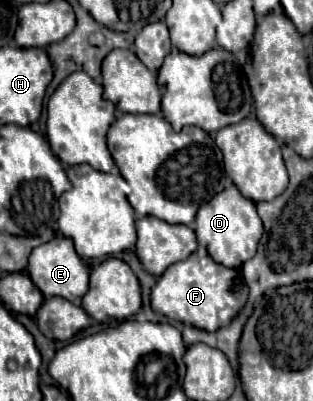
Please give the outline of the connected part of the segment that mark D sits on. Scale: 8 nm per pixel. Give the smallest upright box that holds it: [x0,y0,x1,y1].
[195,186,263,268]

